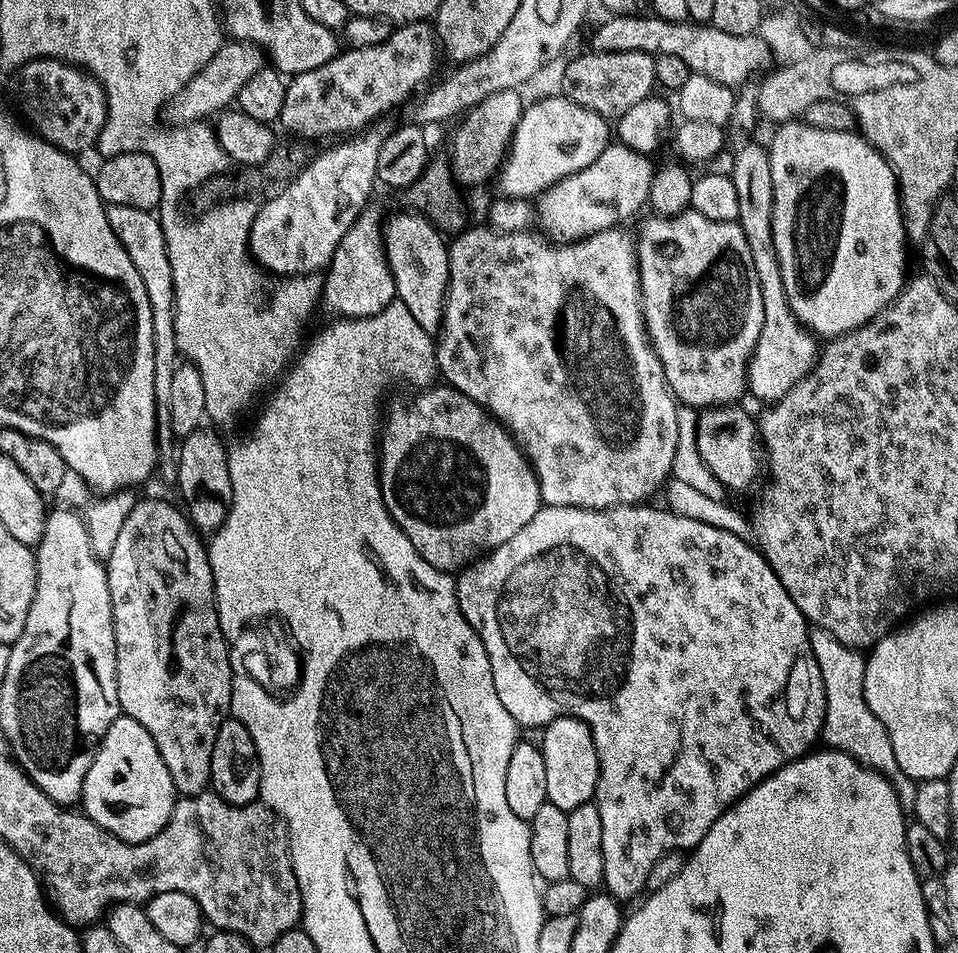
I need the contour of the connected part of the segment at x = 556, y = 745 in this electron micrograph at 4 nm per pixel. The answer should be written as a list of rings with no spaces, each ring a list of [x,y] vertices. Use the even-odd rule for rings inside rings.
[[[563,716],[544,725],[542,735],[544,737],[538,740],[538,747],[546,762],[547,803],[558,806],[564,812],[573,812],[595,797],[596,783],[600,777],[600,763],[592,731],[586,722],[573,716]]]

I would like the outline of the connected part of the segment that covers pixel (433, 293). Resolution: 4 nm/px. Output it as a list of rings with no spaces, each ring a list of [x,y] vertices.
[[[416,210],[411,211],[396,212],[389,220],[387,217],[383,221],[384,253],[394,278],[396,300],[410,310],[414,322],[418,322],[422,330],[436,334],[444,325],[444,303],[448,297],[449,241],[427,216]]]

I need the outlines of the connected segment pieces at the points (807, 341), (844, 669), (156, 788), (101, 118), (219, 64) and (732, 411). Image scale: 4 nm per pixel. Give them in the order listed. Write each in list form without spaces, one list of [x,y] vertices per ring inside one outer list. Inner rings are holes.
[[[762,143],[744,144],[734,152],[734,170],[732,171],[734,190],[738,194],[738,218],[736,223],[742,226],[746,234],[746,243],[754,258],[758,274],[758,290],[762,290],[762,334],[748,359],[746,388],[763,402],[782,398],[806,373],[816,365],[818,340],[803,324],[798,322],[790,302],[786,298],[786,286],[782,286],[782,270],[778,266],[778,254],[774,254],[774,230],[772,229],[772,211],[774,210],[774,182],[770,178],[770,158],[768,149]]]
[[[812,628],[808,633],[810,646],[814,650],[814,658],[818,662],[818,670],[822,674],[822,686],[826,694],[826,710],[824,711],[824,731],[822,740],[831,751],[845,752],[859,764],[883,774],[892,783],[898,794],[898,802],[905,810],[914,806],[917,781],[911,780],[898,766],[898,758],[894,758],[894,746],[890,746],[890,734],[886,734],[886,726],[878,722],[874,710],[866,706],[864,693],[864,661],[863,651],[838,642],[826,630]]]
[[[123,714],[116,717],[96,747],[90,770],[82,786],[82,811],[100,828],[131,844],[146,842],[166,826],[174,810],[178,793],[154,746],[154,738],[134,718]]]
[[[47,59],[26,62],[21,68],[15,69],[11,76],[8,88],[16,103],[15,111],[31,131],[55,148],[73,154],[95,145],[106,122],[108,96],[91,72],[67,60]]]
[[[229,39],[218,54],[214,54],[214,58],[210,58],[210,62],[206,62],[206,66],[202,66],[202,70],[198,70],[198,74],[194,74],[194,78],[190,78],[190,82],[186,82],[186,86],[182,86],[168,101],[166,113],[172,119],[171,123],[176,126],[194,124],[203,118],[215,117],[235,101],[244,83],[265,66],[266,57],[259,46],[249,40]]]
[[[740,406],[705,408],[696,424],[696,452],[708,472],[724,488],[732,492],[748,492],[762,476],[762,452],[758,424]]]

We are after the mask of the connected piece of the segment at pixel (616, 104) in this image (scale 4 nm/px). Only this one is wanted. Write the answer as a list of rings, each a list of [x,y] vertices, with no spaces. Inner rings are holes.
[[[585,50],[565,66],[564,73],[560,76],[559,91],[568,99],[578,102],[578,106],[586,106],[586,110],[594,110],[594,114],[615,122],[622,114],[626,114],[626,110],[653,95],[657,87],[655,61],[655,56],[641,52],[606,54]]]

